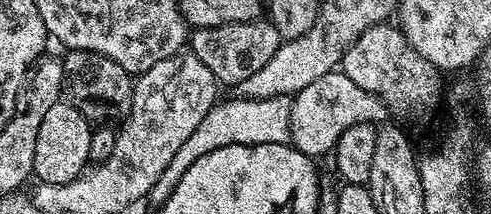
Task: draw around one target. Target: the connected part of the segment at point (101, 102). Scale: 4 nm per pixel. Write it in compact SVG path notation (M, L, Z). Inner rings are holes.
M70 49L65 54L66 59L61 60L62 91L65 102L78 108L91 121L97 121L97 119L114 121L110 119L118 118L121 120L130 113L135 84L130 72L100 53Z

